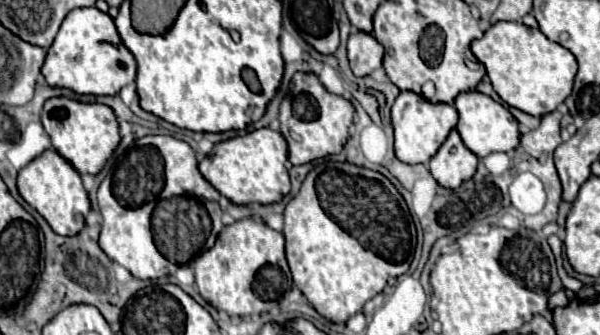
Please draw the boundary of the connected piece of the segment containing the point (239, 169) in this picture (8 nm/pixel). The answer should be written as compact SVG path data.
M269 127L249 131L245 135L231 137L213 147L213 151L199 163L201 175L229 201L237 205L249 203L275 203L289 193L289 173L287 173L287 143L279 131Z

